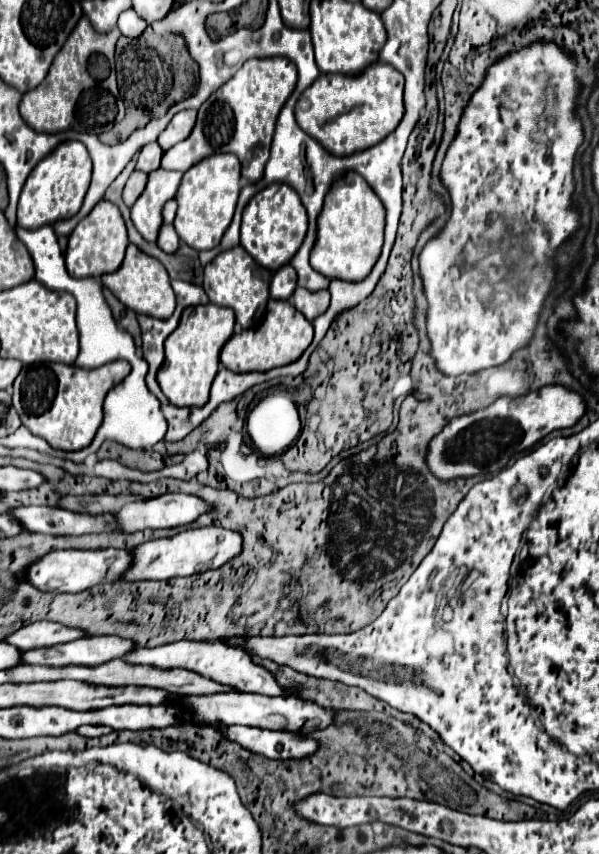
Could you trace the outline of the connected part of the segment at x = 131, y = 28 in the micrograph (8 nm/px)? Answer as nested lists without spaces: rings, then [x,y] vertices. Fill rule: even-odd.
[[[134,8],[124,10],[124,12],[120,14],[120,18],[118,18],[118,28],[120,28],[122,36],[128,36],[128,38],[140,36],[140,34],[146,30],[146,26],[148,26],[146,20],[140,18],[140,16],[134,12]]]

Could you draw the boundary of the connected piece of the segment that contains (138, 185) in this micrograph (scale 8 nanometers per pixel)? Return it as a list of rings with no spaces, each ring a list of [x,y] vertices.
[[[138,170],[132,172],[132,176],[128,178],[126,188],[124,188],[124,202],[126,202],[126,206],[132,206],[140,198],[140,194],[146,188],[146,182],[148,182],[148,174],[138,172]]]

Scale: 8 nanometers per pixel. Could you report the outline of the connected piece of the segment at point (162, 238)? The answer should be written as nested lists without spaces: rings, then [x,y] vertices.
[[[164,224],[164,226],[160,228],[160,234],[158,234],[156,244],[158,244],[164,252],[174,254],[174,252],[178,250],[178,246],[180,246],[180,238],[178,238],[178,234],[176,234],[176,228],[170,226],[170,224]]]

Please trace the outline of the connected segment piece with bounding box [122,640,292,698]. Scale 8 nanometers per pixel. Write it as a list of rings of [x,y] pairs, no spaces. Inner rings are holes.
[[[182,640],[182,642],[172,642],[166,646],[158,646],[158,648],[138,648],[130,654],[126,654],[122,660],[130,662],[130,664],[148,664],[148,666],[156,666],[156,668],[184,668],[184,670],[194,670],[200,672],[202,676],[222,682],[222,684],[230,684],[234,688],[238,688],[240,692],[256,692],[256,694],[264,694],[264,696],[292,696],[292,692],[284,686],[280,686],[274,678],[274,674],[270,670],[266,670],[264,666],[258,666],[252,662],[252,656],[244,650],[244,648],[234,648],[228,646],[224,642],[190,642],[190,640]]]

